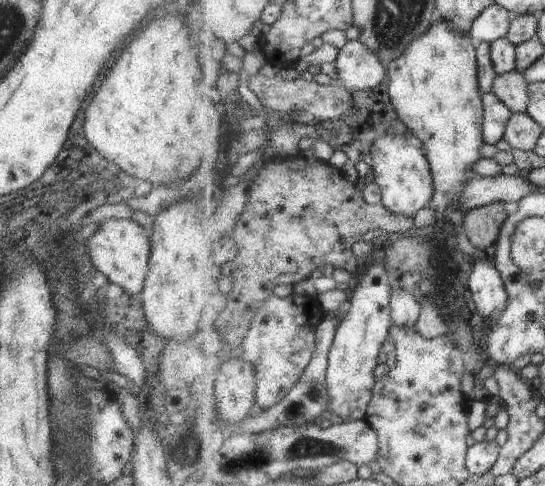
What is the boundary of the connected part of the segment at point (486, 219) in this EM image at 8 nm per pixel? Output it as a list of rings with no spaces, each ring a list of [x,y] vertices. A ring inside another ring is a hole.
[[[500,200],[495,204],[470,210],[464,216],[465,233],[479,252],[484,253],[492,246],[497,247],[504,222],[508,220],[505,204],[504,200]]]

